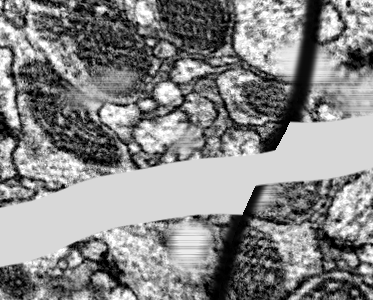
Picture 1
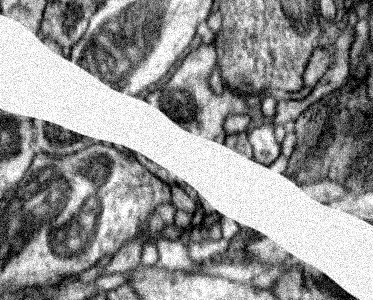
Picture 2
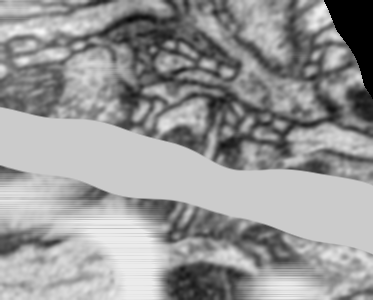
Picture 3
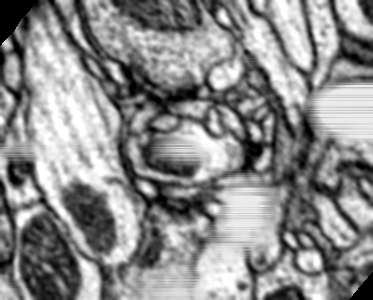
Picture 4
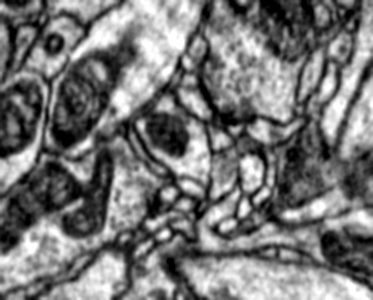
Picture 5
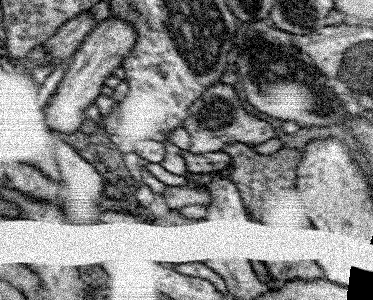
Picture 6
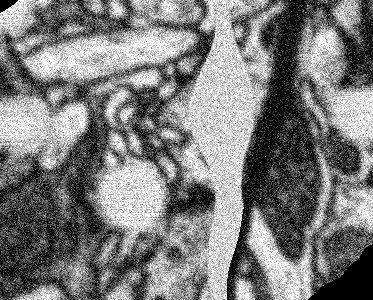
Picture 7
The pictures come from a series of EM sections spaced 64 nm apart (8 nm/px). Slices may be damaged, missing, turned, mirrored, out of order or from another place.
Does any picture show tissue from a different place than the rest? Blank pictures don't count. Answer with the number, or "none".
1

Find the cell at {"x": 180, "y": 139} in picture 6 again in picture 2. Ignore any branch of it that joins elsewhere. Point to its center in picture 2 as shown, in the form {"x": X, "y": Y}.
{"x": 180, "y": 199}

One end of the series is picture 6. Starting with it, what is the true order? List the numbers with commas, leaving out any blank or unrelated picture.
6, 7, 2, 5, 3, 4

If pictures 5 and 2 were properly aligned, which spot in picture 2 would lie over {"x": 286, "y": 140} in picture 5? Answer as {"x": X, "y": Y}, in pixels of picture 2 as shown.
{"x": 304, "y": 111}

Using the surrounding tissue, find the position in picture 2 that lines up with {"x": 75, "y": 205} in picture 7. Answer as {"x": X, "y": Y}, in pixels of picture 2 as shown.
{"x": 329, "y": 137}

